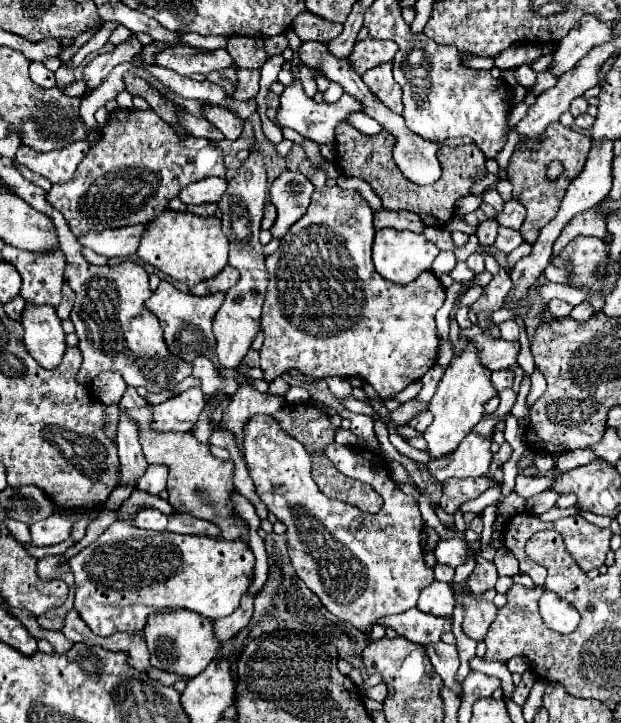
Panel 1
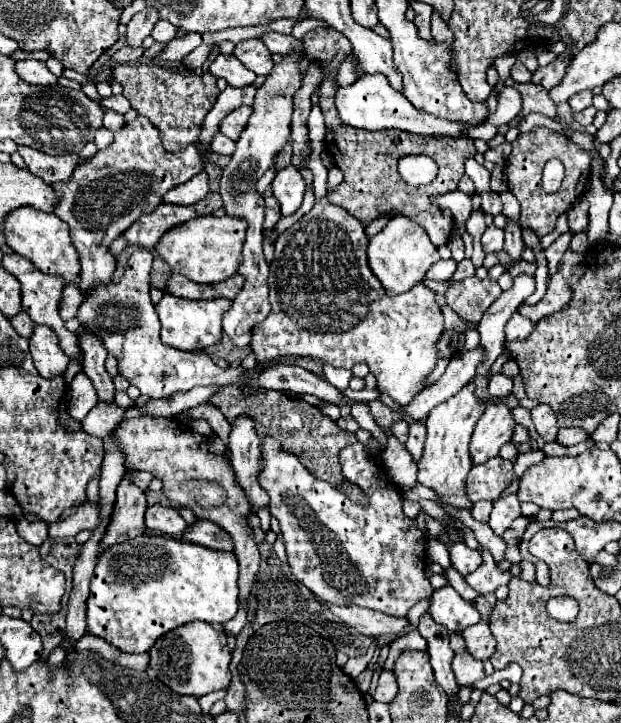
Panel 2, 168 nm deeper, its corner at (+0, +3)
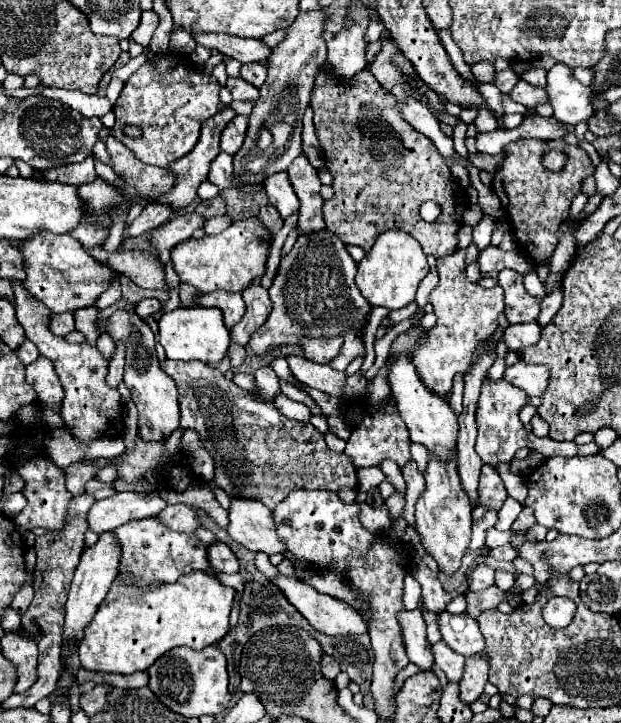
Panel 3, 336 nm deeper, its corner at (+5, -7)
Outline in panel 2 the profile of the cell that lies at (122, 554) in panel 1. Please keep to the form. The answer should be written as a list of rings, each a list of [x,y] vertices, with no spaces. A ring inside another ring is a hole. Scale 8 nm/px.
[[[140,534],[132,542],[116,544],[108,548],[96,564],[90,598],[86,610],[88,634],[106,640],[122,652],[142,654],[148,652],[154,642],[184,624],[190,622],[208,622],[208,624],[226,624],[234,618],[238,610],[238,562],[232,552],[216,552],[192,542],[176,542],[160,536]]]

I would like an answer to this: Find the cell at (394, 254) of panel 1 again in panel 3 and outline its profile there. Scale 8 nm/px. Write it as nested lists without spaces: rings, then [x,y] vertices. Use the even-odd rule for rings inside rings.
[[[391,228],[379,236],[373,248],[359,262],[355,282],[371,306],[383,306],[389,310],[397,310],[415,300],[417,286],[427,276],[427,272],[429,272],[427,256],[419,248],[419,242],[411,234],[399,228]]]

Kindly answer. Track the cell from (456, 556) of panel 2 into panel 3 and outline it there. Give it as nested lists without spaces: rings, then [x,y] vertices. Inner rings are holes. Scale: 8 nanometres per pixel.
[[[477,566],[477,568],[473,568],[471,574],[467,574],[465,580],[469,584],[469,590],[481,592],[487,586],[493,586],[493,568],[489,568],[489,566]]]

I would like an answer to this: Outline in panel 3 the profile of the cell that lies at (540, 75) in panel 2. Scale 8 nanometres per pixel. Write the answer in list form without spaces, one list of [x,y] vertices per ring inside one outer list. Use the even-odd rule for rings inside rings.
[[[519,80],[519,84],[509,92],[509,96],[511,96],[515,102],[519,102],[519,104],[523,104],[523,106],[527,106],[527,108],[537,108],[539,104],[547,104],[547,102],[549,102],[545,88],[541,88],[541,86],[531,86],[531,84],[525,82],[525,80]]]

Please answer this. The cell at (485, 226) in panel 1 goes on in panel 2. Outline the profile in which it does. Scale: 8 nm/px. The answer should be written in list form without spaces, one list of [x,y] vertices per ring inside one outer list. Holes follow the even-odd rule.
[[[494,224],[488,226],[486,232],[482,234],[482,250],[488,254],[488,252],[500,252],[502,248],[504,248],[504,232]]]

